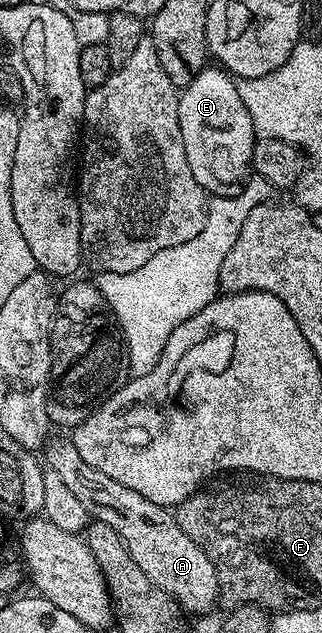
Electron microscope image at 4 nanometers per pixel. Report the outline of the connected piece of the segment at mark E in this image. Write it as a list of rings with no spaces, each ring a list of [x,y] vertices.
[[[213,66],[203,67],[188,86],[181,88],[178,97],[180,133],[184,137],[184,153],[188,157],[192,177],[196,177],[196,181],[200,181],[200,185],[211,196],[236,195],[251,174],[256,136],[248,108],[244,106],[244,101],[240,101],[237,82],[225,70]]]

